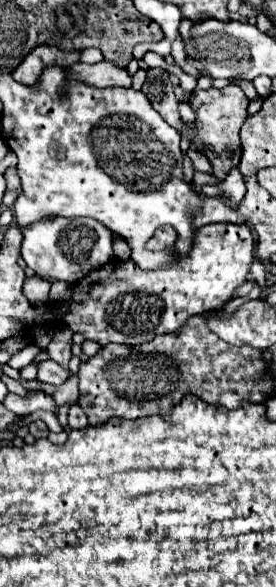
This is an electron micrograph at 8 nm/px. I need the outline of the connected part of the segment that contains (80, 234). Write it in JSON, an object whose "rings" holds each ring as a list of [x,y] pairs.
{"rings":[[[47,217],[23,229],[21,255],[37,277],[53,277],[67,283],[77,283],[113,259],[111,237],[113,233],[105,225],[89,217]]]}

